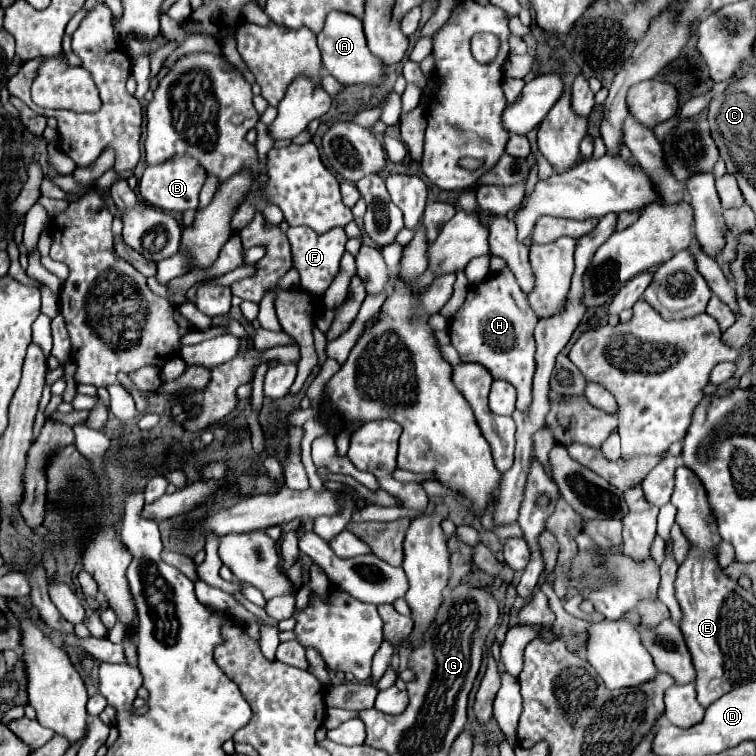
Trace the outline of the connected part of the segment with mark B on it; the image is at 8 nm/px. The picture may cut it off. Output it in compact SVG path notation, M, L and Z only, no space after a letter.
M177 156L173 160L167 160L159 166L151 166L145 170L141 182L139 182L139 192L145 202L149 202L155 208L161 208L165 212L185 212L185 210L195 210L199 204L199 192L205 182L205 170L199 168L199 162L191 156Z

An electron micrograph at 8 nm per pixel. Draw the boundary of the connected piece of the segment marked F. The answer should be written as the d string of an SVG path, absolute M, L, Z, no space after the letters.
M297 226L287 230L287 238L291 244L291 254L293 254L293 268L301 276L301 286L303 290L323 296L333 278L339 272L339 260L345 254L345 244L347 244L347 234L343 228L333 228L325 234L317 234L315 230L307 226Z

